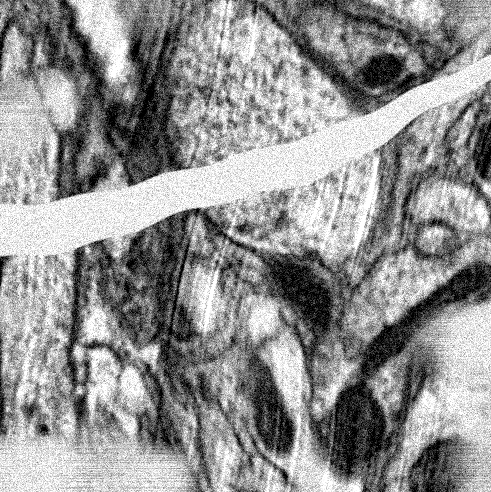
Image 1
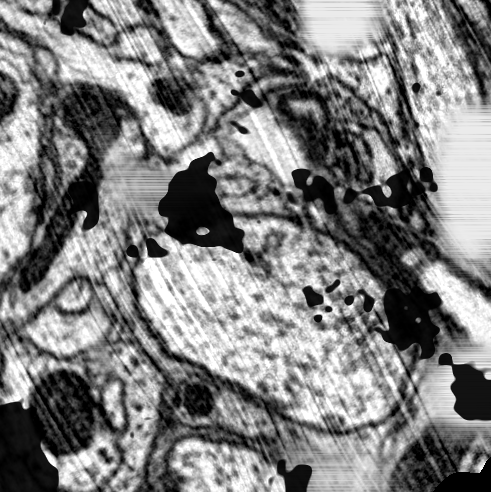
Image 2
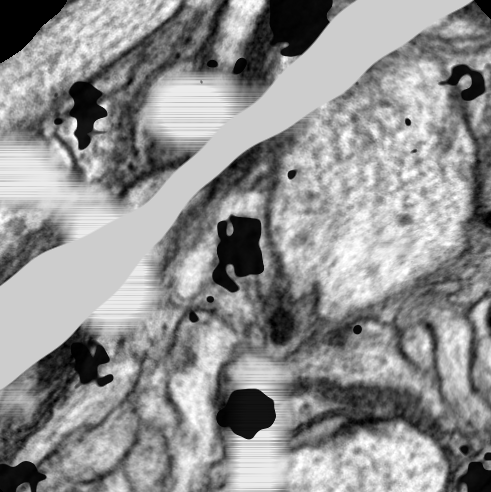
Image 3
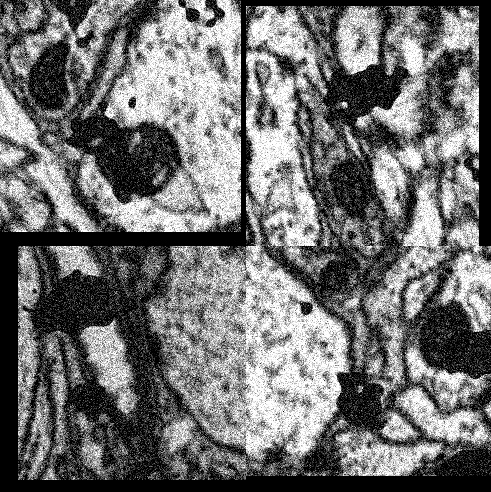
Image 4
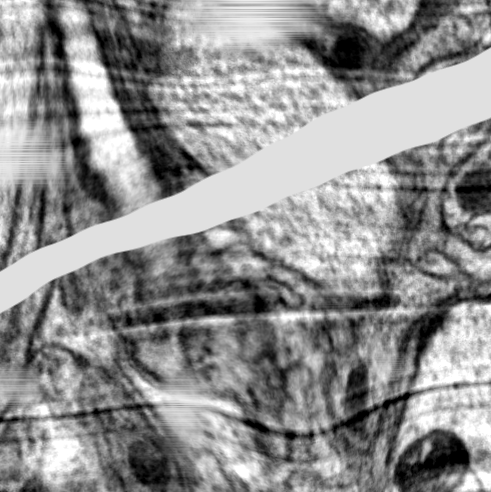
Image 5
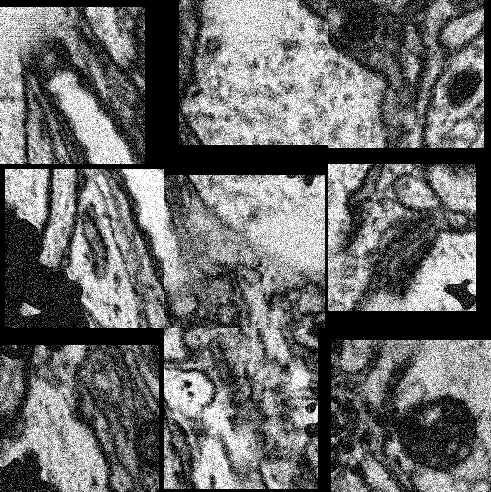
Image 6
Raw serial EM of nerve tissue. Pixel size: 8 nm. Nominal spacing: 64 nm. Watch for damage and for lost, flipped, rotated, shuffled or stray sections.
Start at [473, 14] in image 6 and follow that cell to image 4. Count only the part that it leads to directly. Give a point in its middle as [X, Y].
[421, 289]

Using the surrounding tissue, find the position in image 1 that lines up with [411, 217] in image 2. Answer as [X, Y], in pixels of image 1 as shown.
[101, 152]

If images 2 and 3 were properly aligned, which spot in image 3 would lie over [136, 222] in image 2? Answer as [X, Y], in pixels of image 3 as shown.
[322, 326]

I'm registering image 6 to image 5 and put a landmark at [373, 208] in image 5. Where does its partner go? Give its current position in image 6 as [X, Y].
[341, 130]

